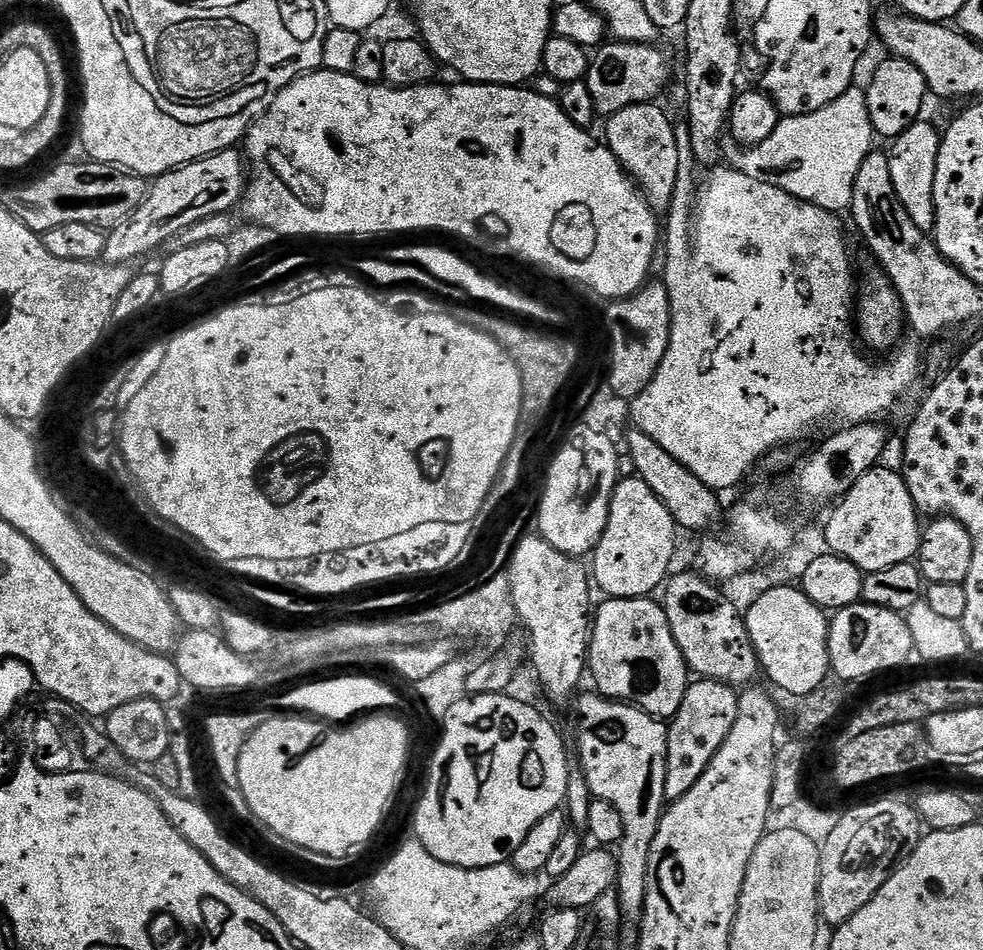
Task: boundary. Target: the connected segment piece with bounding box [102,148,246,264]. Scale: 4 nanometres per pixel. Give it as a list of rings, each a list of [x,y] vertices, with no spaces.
[[[228,148],[225,152],[215,152],[201,160],[195,160],[192,164],[184,164],[180,168],[173,168],[170,172],[163,172],[151,181],[148,196],[115,228],[111,229],[104,237],[103,263],[106,264],[132,264],[143,256],[151,254],[155,248],[163,249],[168,241],[176,236],[186,226],[194,226],[194,222],[202,222],[211,216],[231,213],[232,207],[241,203],[246,187],[246,160],[236,148]]]

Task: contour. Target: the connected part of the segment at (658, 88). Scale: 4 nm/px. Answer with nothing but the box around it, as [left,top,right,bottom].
[587,42,672,118]

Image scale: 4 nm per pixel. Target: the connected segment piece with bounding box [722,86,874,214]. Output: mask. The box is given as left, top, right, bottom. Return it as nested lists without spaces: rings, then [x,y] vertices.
[[[853,86],[846,90],[830,106],[822,106],[822,110],[814,110],[801,116],[785,116],[777,128],[764,142],[752,147],[740,147],[728,142],[723,145],[722,156],[736,171],[746,174],[746,178],[758,178],[758,182],[766,182],[770,186],[778,186],[778,190],[786,190],[799,200],[810,202],[814,206],[824,208],[827,212],[837,214],[851,209],[854,194],[854,178],[858,178],[858,170],[862,170],[862,162],[866,162],[869,152],[873,151],[874,133],[868,109],[868,94],[863,87]]]

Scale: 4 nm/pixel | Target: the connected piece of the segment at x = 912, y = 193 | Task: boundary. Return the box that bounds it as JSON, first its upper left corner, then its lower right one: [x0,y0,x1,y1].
[887,118,941,233]

